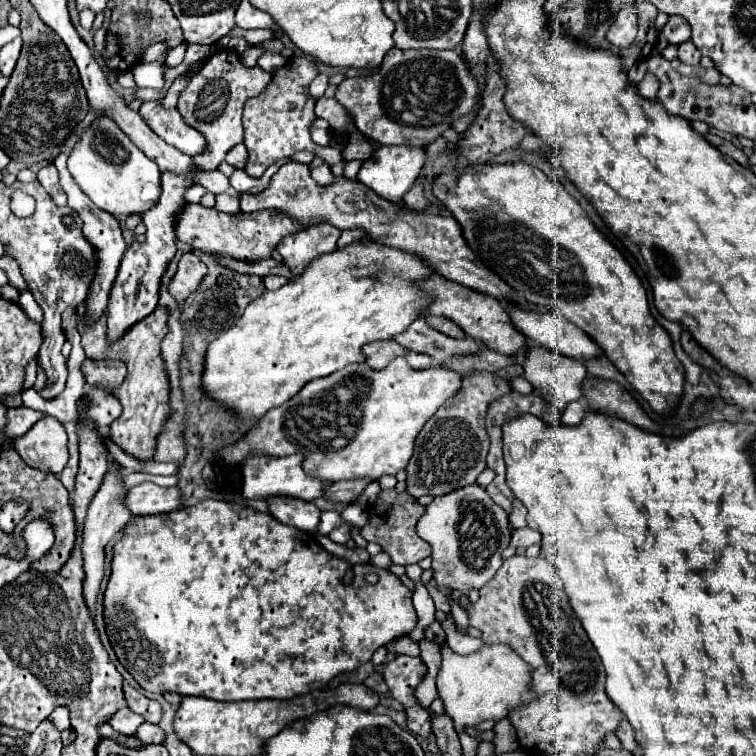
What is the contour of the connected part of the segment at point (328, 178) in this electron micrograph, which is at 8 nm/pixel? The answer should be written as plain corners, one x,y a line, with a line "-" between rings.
322,163
322,165
318,165
318,167
312,169
312,179
318,181
320,185
328,185
328,183
334,181
334,177
330,173
330,167
326,163

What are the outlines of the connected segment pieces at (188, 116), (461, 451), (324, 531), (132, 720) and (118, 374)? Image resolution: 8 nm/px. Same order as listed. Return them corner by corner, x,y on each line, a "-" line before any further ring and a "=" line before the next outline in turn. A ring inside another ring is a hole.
232,49
216,51
200,63
198,71
190,73
190,81
178,97
178,111
190,127
198,129
206,137
208,149
202,155
192,157
200,169
216,169
224,161
224,155
234,145
244,141
242,107
250,97
262,93
268,87
270,79
272,75
262,67
246,67
240,55
=
474,371
462,377
458,395
450,397
448,403
442,405
418,433
414,453
406,465
406,491
410,495
444,495
446,491
454,491
476,481
476,477
486,469
486,455
490,445
484,425
488,403
508,391
510,385
506,379
490,371
=
324,511
320,517
320,525
316,529
316,535
328,535
334,527
340,527
340,525
348,525
350,529
354,529
354,525
344,521
338,511
=
124,707
124,709
118,711
116,715
112,715
110,725
112,725
118,733
122,733
122,735
134,735
136,729
138,729
138,725
144,723
144,721
146,721
146,719
142,719
142,715
138,715
138,713
130,711
128,707
=
86,359
82,363
82,371
90,385
100,385
104,391
112,391
126,377
126,365
122,365
122,361
114,361
114,359
108,359
108,361

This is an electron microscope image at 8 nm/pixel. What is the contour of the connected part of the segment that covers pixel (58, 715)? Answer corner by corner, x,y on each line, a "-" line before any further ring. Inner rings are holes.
56,707
50,717
52,717
54,725
56,725
60,731
70,729
70,709
68,709
68,707

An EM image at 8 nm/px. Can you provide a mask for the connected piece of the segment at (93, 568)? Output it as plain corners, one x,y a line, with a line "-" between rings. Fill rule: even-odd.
116,465
110,467
110,471
104,477
102,487
96,491
96,495
90,501
88,507
88,515
86,521
82,525
82,559
84,559
84,599
86,599
86,607
90,611
90,617
96,621
96,597
100,593
100,581
104,577
104,565
106,565
106,545
114,539
114,535
128,523
128,519
132,517
130,511
122,505
122,495
126,491
126,487
120,481
120,469

